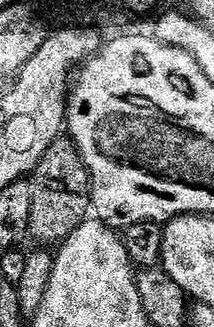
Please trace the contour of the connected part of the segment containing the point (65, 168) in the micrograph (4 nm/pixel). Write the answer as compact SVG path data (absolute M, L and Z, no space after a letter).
M56 144L50 146L43 159L35 165L35 169L29 178L31 191L33 192L33 205L31 205L29 211L29 234L32 239L35 237L39 241L36 243L39 244L47 244L43 242L62 244L81 223L88 221L89 218L89 211L91 210L91 177L74 145L66 145Z

